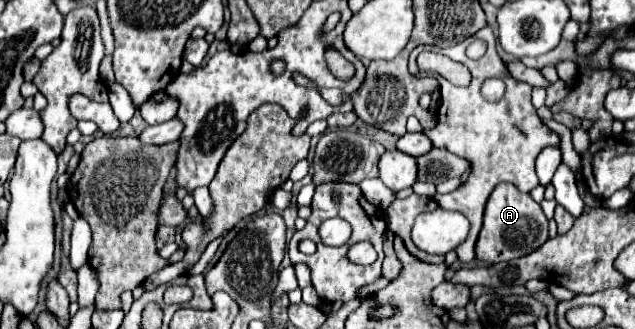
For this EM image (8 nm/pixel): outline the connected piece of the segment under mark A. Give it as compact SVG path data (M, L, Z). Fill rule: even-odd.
M498 184L484 210L484 226L476 242L476 258L486 264L506 262L526 256L548 240L548 218L530 194L518 192L514 184Z

